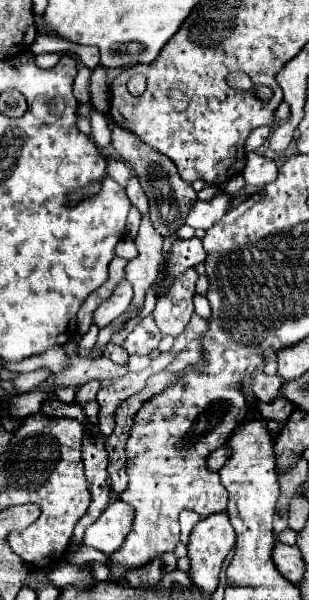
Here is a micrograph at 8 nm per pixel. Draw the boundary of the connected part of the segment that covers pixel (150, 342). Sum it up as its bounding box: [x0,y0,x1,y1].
[124,317,162,355]

